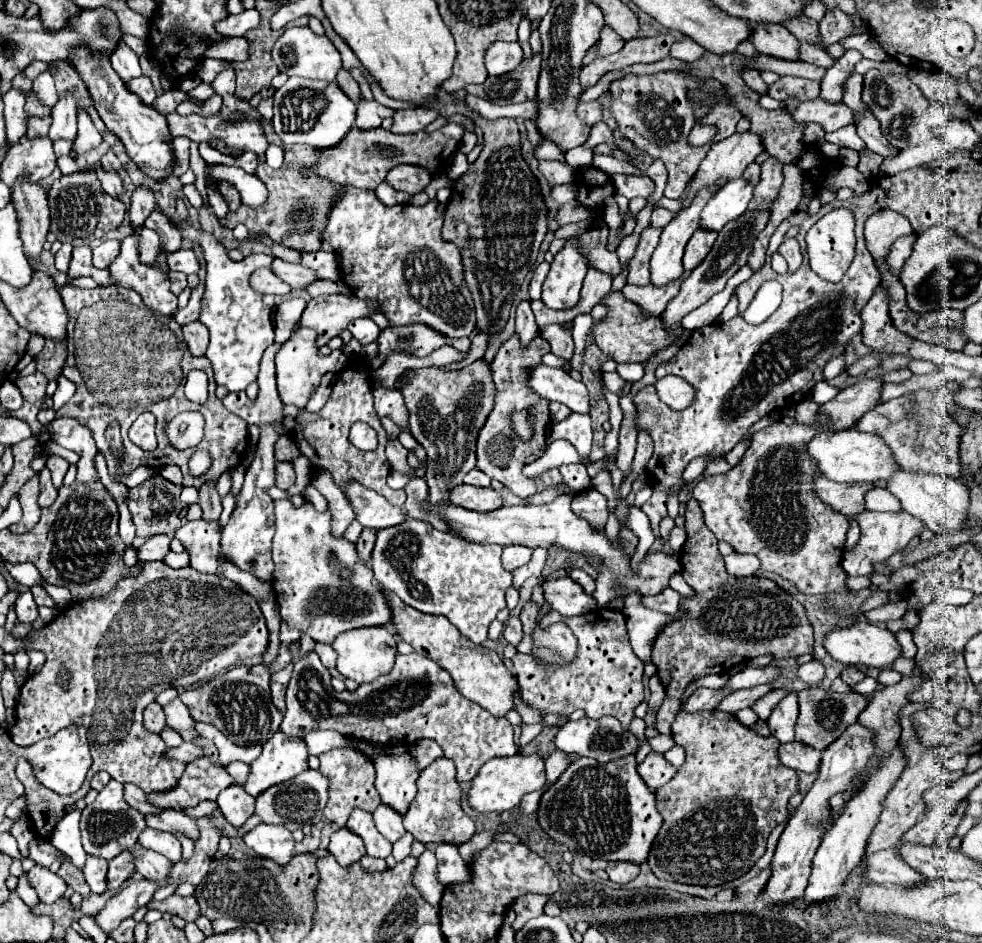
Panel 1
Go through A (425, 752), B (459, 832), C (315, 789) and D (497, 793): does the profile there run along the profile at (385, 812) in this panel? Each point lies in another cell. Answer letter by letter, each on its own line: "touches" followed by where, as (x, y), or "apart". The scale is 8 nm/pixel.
A: apart
B: touches (403, 823)
C: apart
D: apart

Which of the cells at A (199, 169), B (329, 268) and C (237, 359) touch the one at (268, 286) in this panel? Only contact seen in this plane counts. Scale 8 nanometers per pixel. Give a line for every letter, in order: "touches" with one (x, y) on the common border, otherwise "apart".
A: apart
B: apart
C: touches (250, 276)

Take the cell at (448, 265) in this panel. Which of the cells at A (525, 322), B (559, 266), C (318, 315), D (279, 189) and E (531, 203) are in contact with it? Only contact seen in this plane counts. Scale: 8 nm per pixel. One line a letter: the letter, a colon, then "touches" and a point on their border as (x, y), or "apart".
A: apart
B: apart
C: touches (367, 299)
D: touches (327, 213)
E: touches (462, 269)

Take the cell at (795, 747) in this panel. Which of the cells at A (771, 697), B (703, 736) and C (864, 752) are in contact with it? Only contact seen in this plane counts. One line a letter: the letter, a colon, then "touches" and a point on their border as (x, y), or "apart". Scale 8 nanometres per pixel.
A: apart
B: touches (779, 759)
C: touches (819, 761)

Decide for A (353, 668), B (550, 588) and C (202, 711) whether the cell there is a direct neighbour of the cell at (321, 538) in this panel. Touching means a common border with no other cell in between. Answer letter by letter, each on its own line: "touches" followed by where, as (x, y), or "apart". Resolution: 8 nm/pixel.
A: touches (359, 627)
B: apart
C: touches (278, 634)

